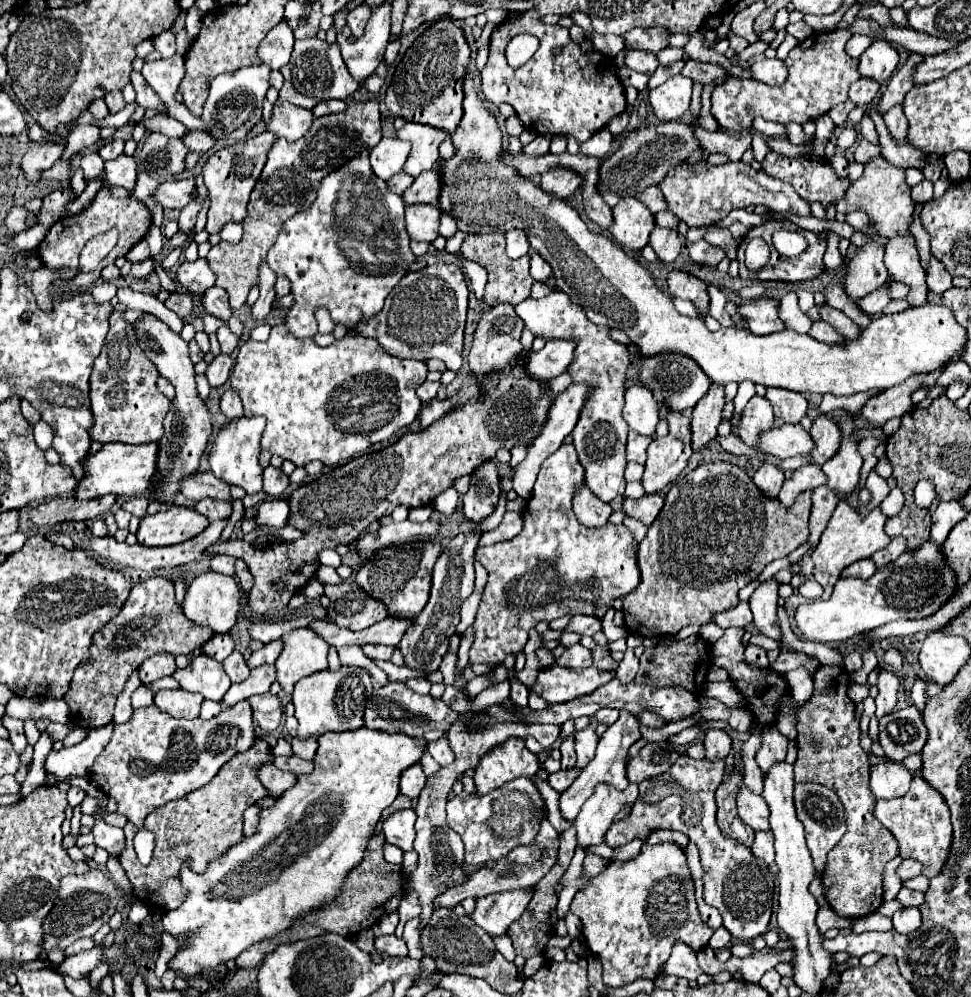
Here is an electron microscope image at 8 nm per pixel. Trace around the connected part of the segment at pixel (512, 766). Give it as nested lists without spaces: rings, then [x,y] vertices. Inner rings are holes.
[[[506,739],[482,755],[474,775],[476,791],[488,793],[516,777],[532,777],[538,769],[538,757],[526,747],[524,739]]]

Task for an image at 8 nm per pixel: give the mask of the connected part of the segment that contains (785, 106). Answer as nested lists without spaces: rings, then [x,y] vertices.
[[[846,29],[814,33],[798,47],[794,47],[784,65],[788,69],[788,79],[780,87],[770,87],[764,83],[754,83],[752,79],[730,77],[722,87],[716,87],[712,93],[712,115],[724,131],[740,133],[750,131],[754,117],[764,117],[766,121],[776,123],[800,123],[816,121],[820,115],[828,113],[832,107],[848,99],[848,87],[852,81],[860,79],[858,61],[848,57],[844,51],[850,33]]]

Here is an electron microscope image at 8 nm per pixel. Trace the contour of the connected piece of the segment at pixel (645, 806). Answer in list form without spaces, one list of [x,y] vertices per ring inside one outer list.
[[[680,753],[676,763],[662,775],[640,783],[640,795],[632,807],[628,819],[616,821],[604,835],[604,843],[612,849],[628,843],[630,839],[646,839],[654,829],[676,829],[688,835],[698,845],[700,861],[704,867],[704,901],[716,907],[724,919],[724,927],[734,939],[752,941],[764,935],[772,915],[774,875],[762,859],[756,859],[752,851],[734,839],[726,839],[716,825],[716,801],[714,793],[724,777],[726,761],[692,759]]]

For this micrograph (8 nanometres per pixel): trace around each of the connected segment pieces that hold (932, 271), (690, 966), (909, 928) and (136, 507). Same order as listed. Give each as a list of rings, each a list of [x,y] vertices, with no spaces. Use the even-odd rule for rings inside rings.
[[[932,255],[928,261],[928,269],[926,269],[926,281],[928,281],[928,289],[934,293],[944,293],[946,289],[952,287],[952,275],[946,273],[944,265]]]
[[[680,940],[676,941],[668,963],[660,969],[658,975],[676,975],[689,981],[697,980],[702,969],[698,967],[696,953],[690,947],[684,947]]]
[[[906,907],[906,909],[898,909],[892,915],[892,921],[894,921],[894,929],[898,933],[912,933],[912,931],[920,929],[922,915],[920,915],[918,907]]]
[[[132,497],[132,499],[126,499],[122,503],[122,509],[126,509],[128,513],[136,515],[136,517],[146,517],[146,509],[148,509],[148,499],[146,497]]]

